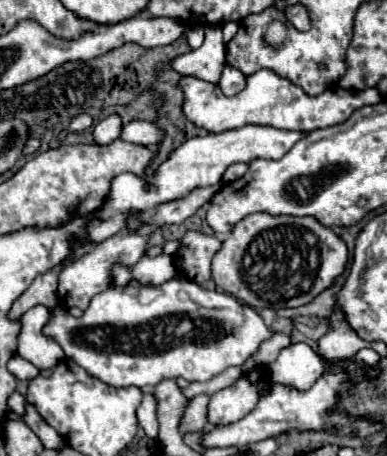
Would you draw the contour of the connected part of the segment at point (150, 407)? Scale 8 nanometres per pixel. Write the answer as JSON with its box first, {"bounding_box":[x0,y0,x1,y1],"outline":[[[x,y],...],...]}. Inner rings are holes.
{"bounding_box":[136,393,158,439],"outline":[[[146,393],[138,411],[136,411],[136,417],[138,417],[138,423],[140,427],[144,429],[144,433],[150,437],[150,439],[156,439],[158,435],[158,421],[156,421],[156,399]]]}

